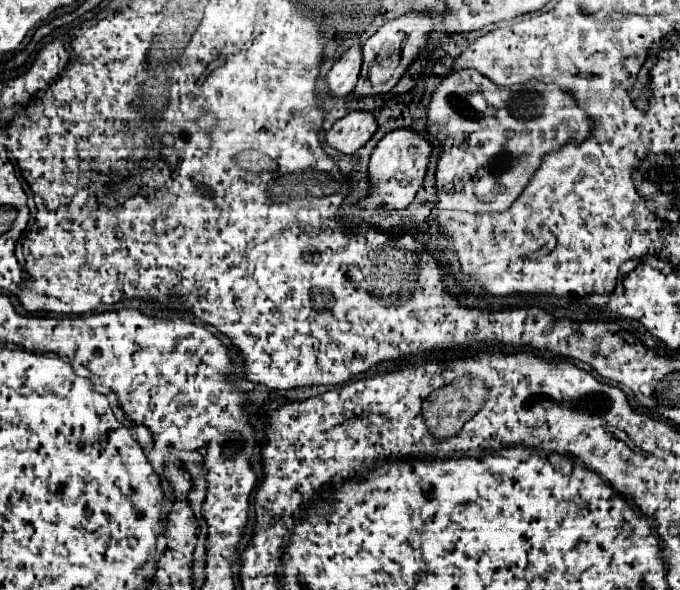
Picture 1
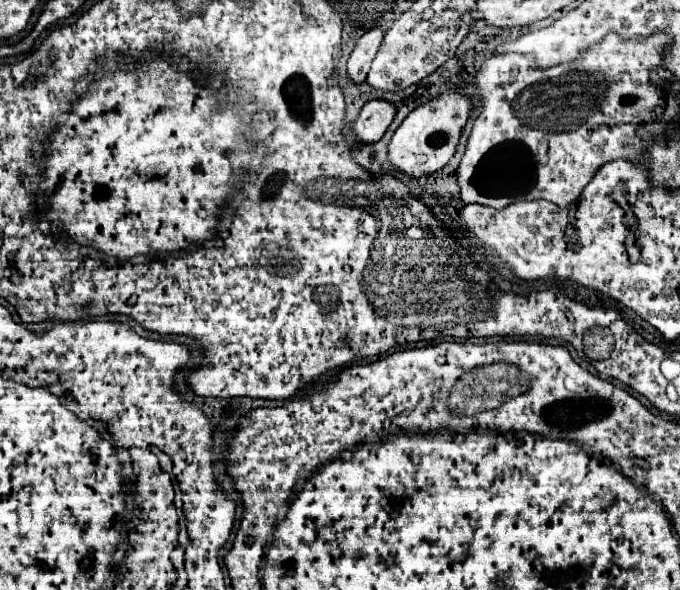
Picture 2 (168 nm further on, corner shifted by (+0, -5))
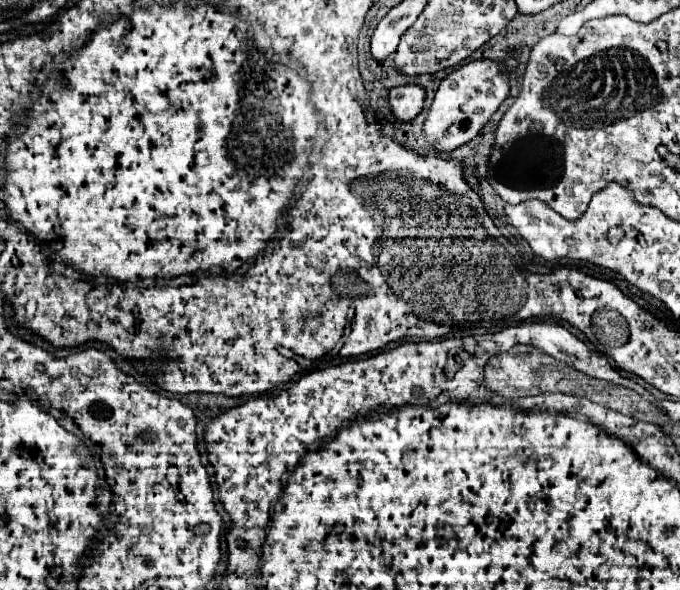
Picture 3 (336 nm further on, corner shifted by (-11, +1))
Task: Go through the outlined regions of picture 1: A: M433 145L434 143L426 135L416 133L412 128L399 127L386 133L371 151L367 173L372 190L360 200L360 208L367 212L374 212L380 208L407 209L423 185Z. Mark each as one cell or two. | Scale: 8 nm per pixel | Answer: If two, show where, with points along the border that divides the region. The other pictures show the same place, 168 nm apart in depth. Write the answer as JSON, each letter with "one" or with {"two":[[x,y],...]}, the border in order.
{"A":"one"}

